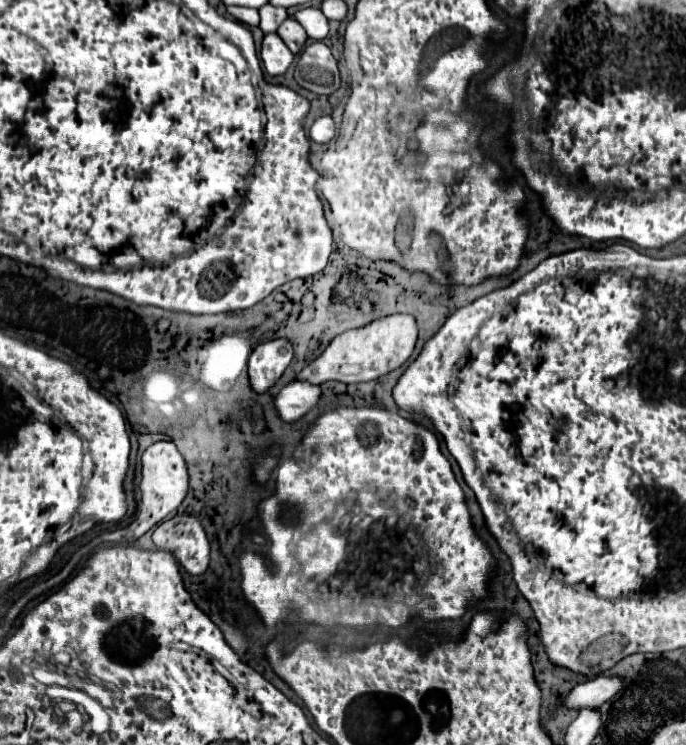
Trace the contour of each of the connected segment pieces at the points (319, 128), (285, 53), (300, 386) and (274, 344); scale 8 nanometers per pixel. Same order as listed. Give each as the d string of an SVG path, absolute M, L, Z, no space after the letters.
M331 116L317 118L309 130L309 138L313 142L321 142L321 144L335 138L335 134L337 134L337 130L335 130L335 122L331 120Z
M267 34L261 44L261 60L269 76L281 76L287 72L287 68L293 62L291 50L285 46L285 42L277 34Z
M291 382L275 396L273 406L283 422L295 422L317 404L319 396L319 386L309 382Z
M277 338L259 344L249 358L249 380L255 392L265 392L273 386L293 358L293 346L287 338Z

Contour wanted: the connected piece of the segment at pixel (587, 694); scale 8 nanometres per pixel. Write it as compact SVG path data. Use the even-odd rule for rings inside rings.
M597 676L593 680L577 684L561 702L567 710L583 710L585 706L601 706L603 702L611 700L623 688L623 680L617 676Z

